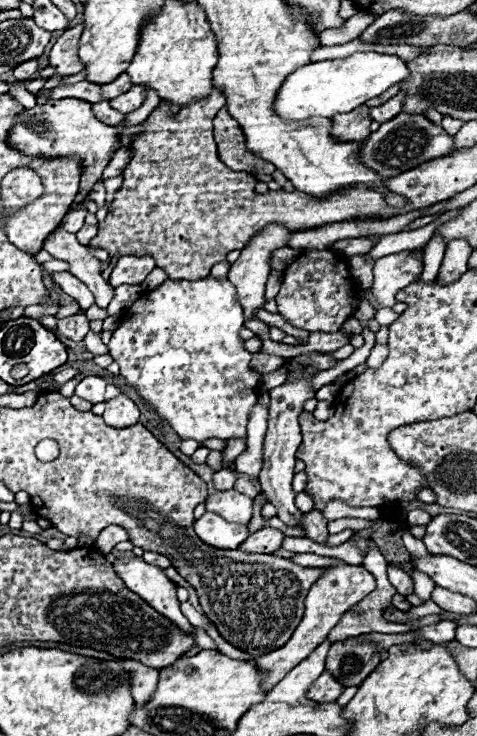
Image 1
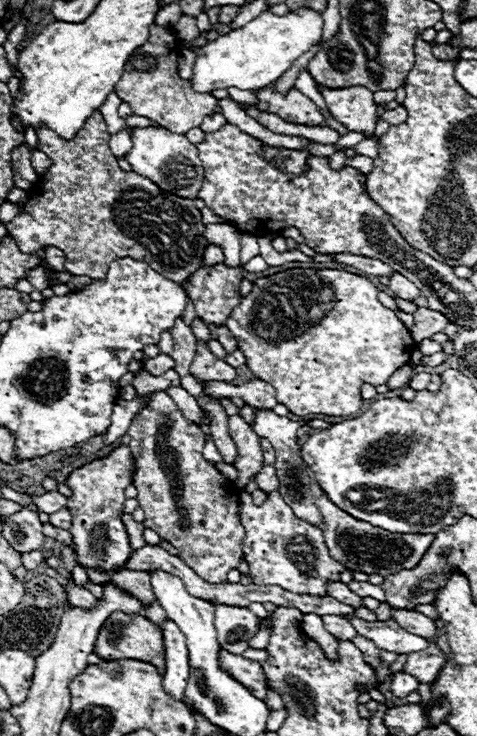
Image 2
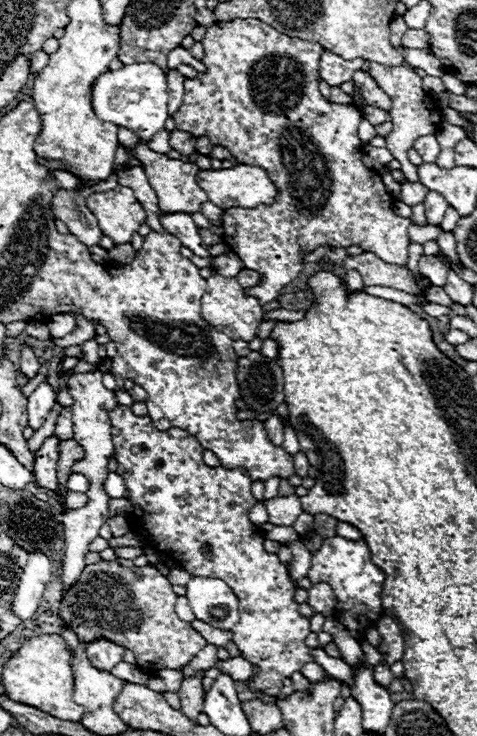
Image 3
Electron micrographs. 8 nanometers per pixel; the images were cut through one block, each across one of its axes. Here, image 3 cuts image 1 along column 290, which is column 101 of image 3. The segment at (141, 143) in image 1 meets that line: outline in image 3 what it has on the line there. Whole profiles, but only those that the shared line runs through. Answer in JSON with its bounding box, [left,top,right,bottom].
[86,186,146,244]

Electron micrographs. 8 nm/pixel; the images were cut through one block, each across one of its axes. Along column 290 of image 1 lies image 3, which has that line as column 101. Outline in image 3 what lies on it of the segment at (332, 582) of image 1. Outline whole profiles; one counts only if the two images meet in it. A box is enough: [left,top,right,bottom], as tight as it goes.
[86,638,124,672]

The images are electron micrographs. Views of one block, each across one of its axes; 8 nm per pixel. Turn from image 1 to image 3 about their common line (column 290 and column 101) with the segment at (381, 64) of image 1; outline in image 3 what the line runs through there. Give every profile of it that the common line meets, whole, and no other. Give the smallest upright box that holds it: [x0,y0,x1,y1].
[92,64,168,140]

